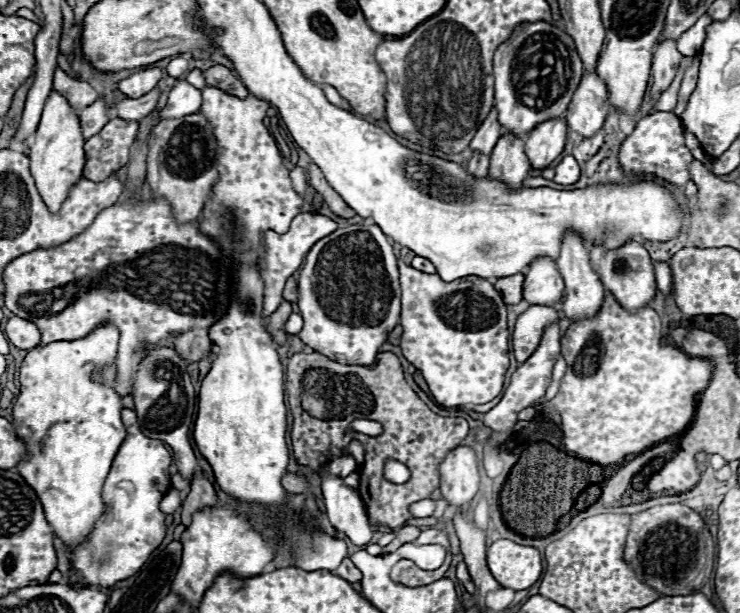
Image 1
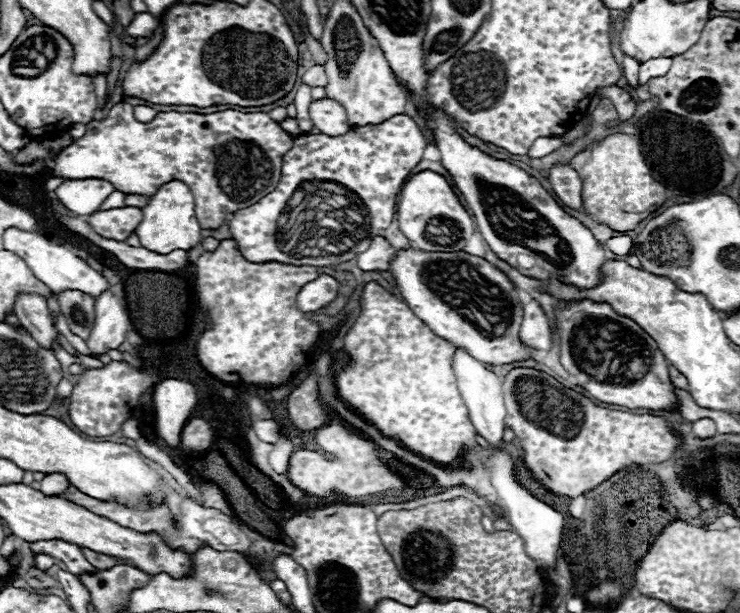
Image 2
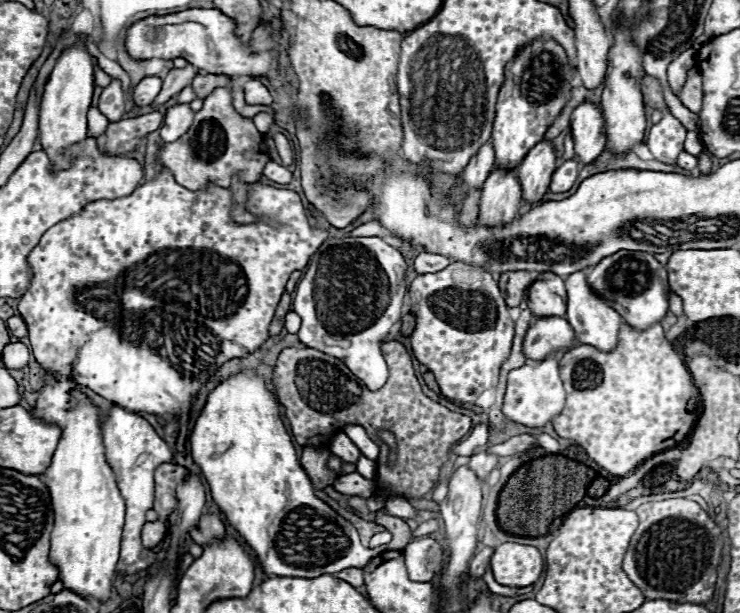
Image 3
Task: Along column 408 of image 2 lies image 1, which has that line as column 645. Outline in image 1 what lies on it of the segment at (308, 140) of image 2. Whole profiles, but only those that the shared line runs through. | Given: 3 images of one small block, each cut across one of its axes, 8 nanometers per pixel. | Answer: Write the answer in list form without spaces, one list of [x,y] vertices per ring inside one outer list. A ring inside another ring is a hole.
[[[656,112],[644,116],[636,124],[632,136],[622,142],[618,158],[622,168],[632,174],[654,174],[656,178],[662,178],[676,186],[684,186],[690,180],[688,164],[692,160],[692,154],[684,146],[684,126],[672,112]]]

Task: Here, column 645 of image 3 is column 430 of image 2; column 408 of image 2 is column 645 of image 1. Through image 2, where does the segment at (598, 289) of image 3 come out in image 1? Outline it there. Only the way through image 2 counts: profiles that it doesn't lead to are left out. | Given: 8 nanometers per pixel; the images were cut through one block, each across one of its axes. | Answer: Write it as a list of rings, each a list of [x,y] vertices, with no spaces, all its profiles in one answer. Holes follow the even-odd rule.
[[[628,242],[622,248],[606,250],[606,248],[588,248],[590,250],[590,264],[600,276],[600,282],[606,292],[610,292],[624,310],[638,312],[646,308],[656,296],[656,278],[654,278],[654,264],[650,260],[648,250],[638,242]]]

